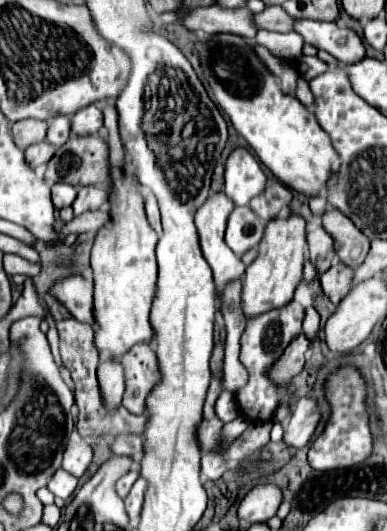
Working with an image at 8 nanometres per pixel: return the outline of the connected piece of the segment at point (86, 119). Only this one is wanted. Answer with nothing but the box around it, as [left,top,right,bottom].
[71,104,103,136]

